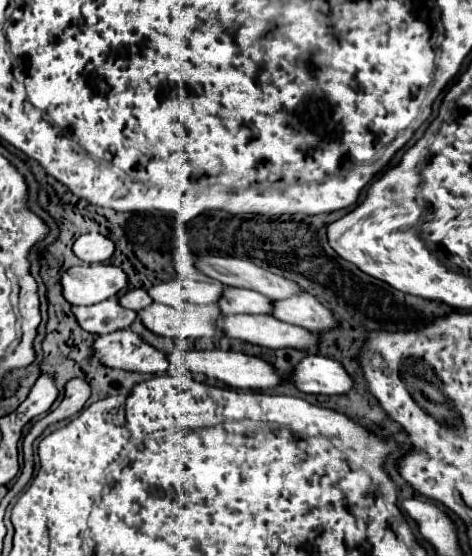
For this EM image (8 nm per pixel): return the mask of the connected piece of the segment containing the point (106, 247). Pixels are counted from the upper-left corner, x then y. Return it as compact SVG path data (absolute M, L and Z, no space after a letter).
M87 232L79 236L77 242L73 244L73 252L77 254L77 258L81 258L87 264L105 262L107 258L113 256L113 250L115 250L113 240L103 236L101 232Z

